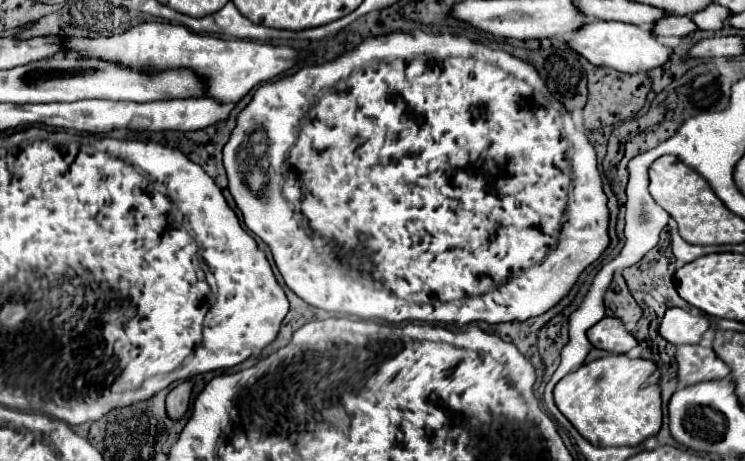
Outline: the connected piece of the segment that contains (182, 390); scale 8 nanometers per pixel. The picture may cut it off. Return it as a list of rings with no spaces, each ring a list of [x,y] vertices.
[[[182,381],[168,393],[166,409],[172,419],[180,419],[188,411],[190,395],[192,395],[192,381]]]

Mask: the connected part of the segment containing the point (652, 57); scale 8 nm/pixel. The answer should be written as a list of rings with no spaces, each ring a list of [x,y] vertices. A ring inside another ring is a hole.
[[[598,19],[586,21],[570,39],[566,39],[566,45],[578,55],[582,55],[594,67],[610,67],[624,73],[646,73],[666,63],[672,53],[670,47],[662,45],[648,29],[616,21],[598,21]]]

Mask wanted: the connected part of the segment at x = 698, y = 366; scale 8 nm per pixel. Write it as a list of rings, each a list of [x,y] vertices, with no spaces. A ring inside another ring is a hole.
[[[680,345],[676,349],[678,381],[682,385],[694,385],[698,381],[728,377],[728,365],[710,349],[702,345]]]

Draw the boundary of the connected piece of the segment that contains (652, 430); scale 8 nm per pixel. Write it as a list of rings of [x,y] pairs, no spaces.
[[[608,355],[568,373],[554,387],[554,401],[560,413],[594,445],[638,445],[656,435],[662,427],[660,371],[654,361]]]

